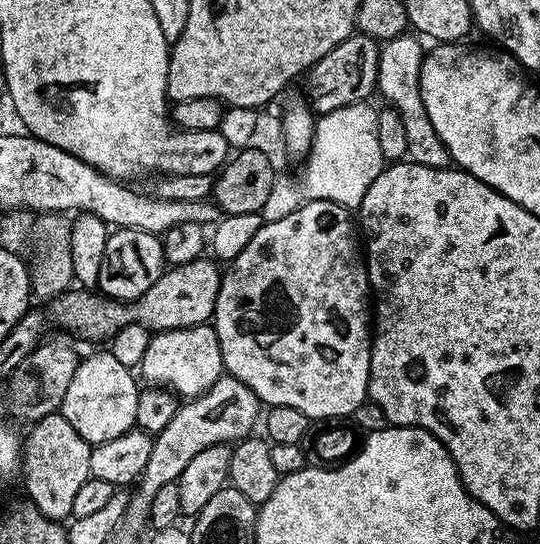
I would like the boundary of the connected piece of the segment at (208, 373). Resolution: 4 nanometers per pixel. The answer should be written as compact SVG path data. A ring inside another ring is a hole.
M215 325L191 326L181 330L161 330L148 339L146 356L138 367L145 383L163 387L184 400L204 394L225 373L222 348L218 344Z

